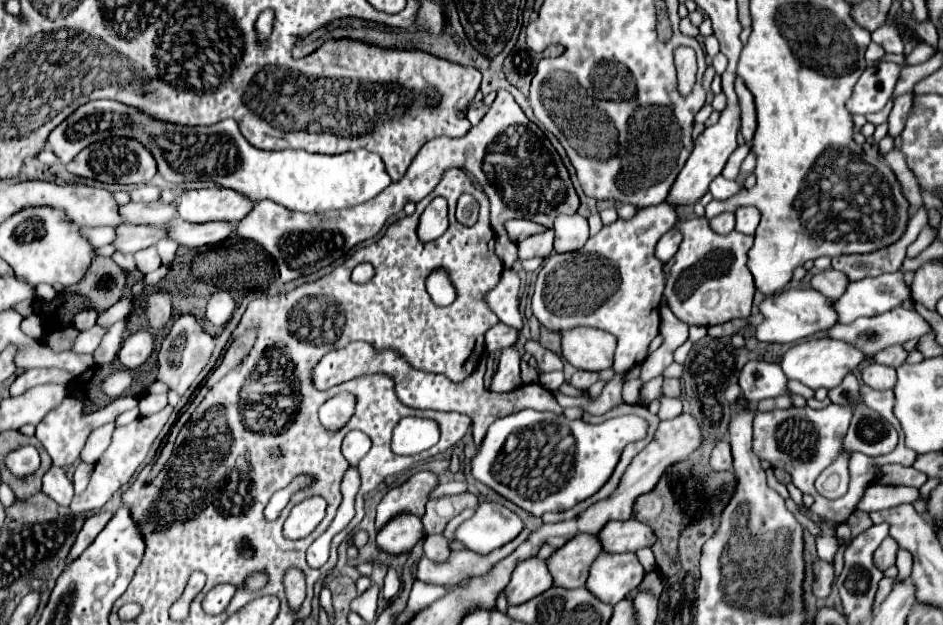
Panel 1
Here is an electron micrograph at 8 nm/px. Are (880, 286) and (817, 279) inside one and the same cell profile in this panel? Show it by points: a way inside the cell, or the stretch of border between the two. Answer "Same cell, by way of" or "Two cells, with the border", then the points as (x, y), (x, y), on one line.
Two cells, with the border (832, 300), (835, 300), (836, 298), (839, 298), (841, 295), (843, 295), (844, 288), (847, 288), (847, 285), (849, 285), (850, 282)

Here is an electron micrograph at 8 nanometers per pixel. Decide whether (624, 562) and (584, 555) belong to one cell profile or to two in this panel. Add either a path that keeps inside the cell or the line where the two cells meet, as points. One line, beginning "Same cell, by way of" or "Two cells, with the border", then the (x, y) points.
Two cells, with the border (585, 586), (589, 574), (589, 569), (591, 568), (593, 561), (595, 561), (595, 559), (597, 558), (597, 555), (599, 555), (600, 552), (602, 552)

